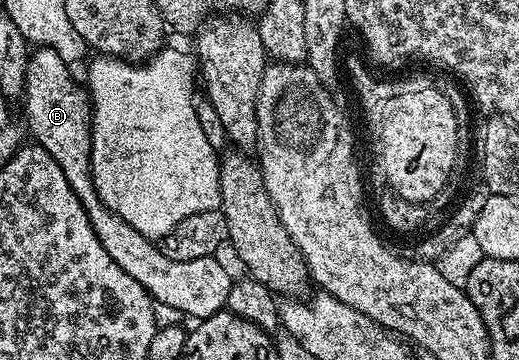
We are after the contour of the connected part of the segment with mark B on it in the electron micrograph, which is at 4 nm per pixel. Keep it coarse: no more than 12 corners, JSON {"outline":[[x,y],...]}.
{"outline":[[51,48],[27,62],[27,124],[105,254],[152,301],[201,321],[227,307],[215,256],[173,262],[101,202],[91,97]]}

